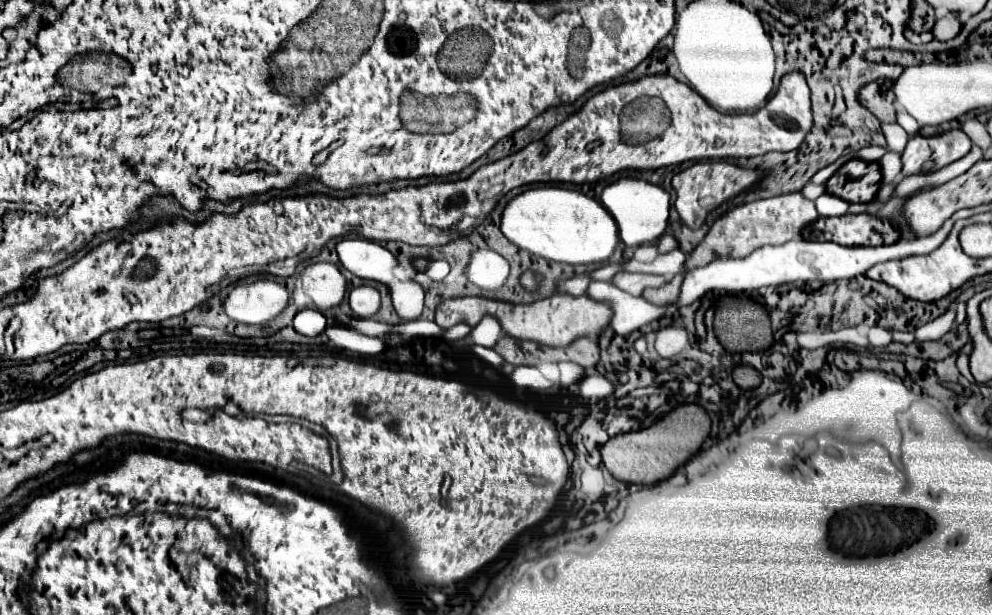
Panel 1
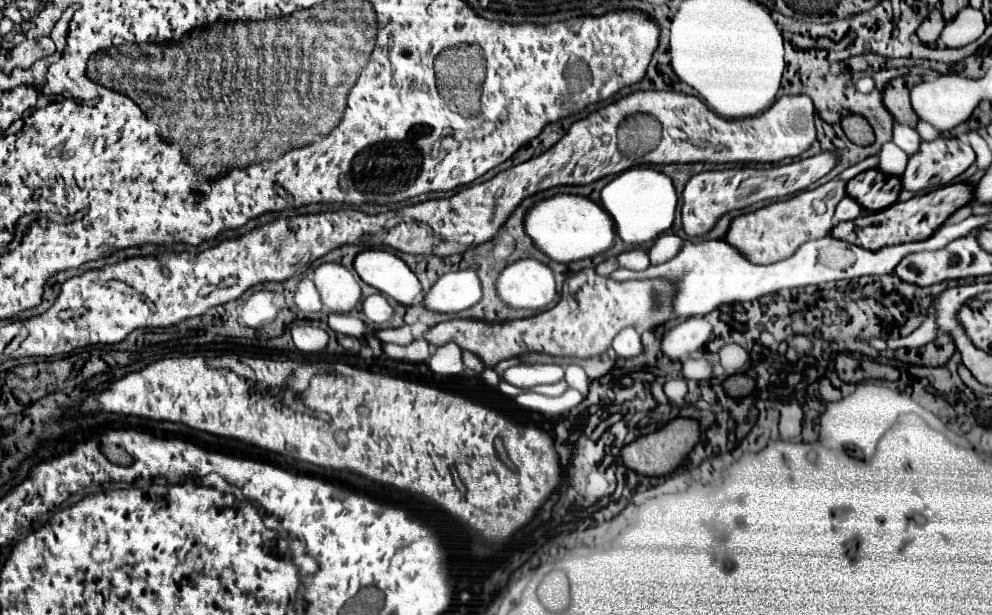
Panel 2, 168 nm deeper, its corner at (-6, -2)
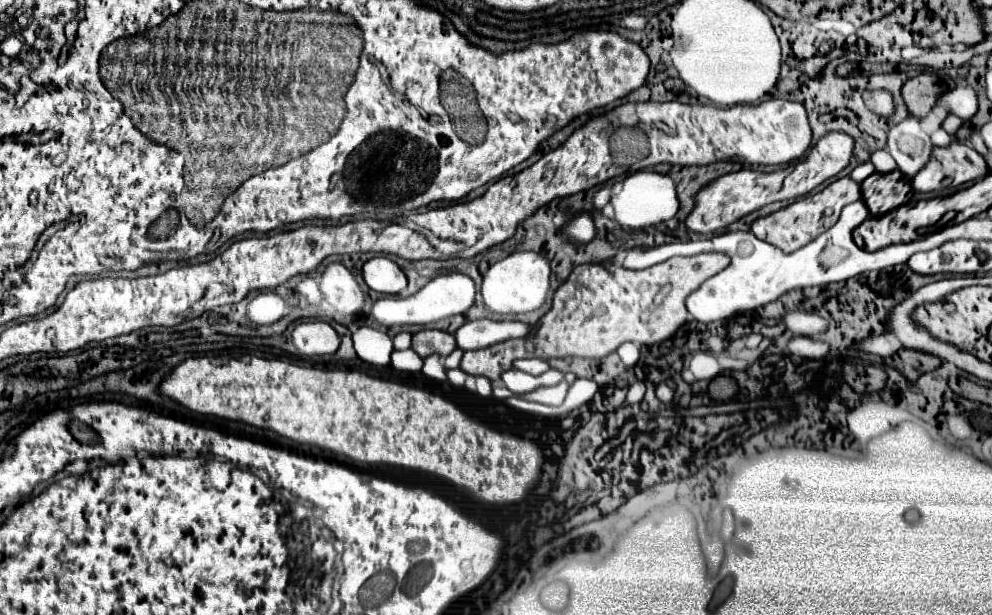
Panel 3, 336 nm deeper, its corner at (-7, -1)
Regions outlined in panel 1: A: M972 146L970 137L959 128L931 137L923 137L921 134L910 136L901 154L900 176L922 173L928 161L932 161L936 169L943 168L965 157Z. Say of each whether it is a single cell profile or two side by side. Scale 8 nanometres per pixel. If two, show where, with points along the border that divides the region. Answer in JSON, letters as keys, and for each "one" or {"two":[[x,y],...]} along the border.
{"A":"one"}

